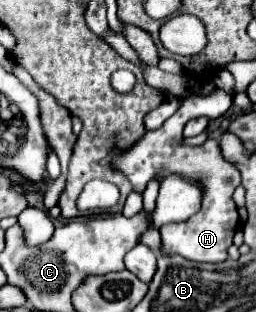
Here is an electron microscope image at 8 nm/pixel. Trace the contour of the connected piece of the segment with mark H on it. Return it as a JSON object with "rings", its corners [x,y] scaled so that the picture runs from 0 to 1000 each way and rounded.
{"rings":[[[836,282],[805,308],[734,308],[719,314],[703,353],[664,372],[617,417],[570,417],[555,442],[492,481],[445,468],[430,494],[398,513],[406,532],[430,532],[438,545],[484,558],[539,622],[570,609],[570,590],[586,577],[609,571],[617,583],[633,583],[664,558],[695,558],[719,564],[719,577],[766,577],[766,590],[781,590],[789,667],[727,712],[664,712],[625,724],[641,814],[695,814],[750,840],[875,840],[891,827],[891,795],[906,788],[906,763],[930,724],[930,679],[906,622],[922,596],[938,596],[938,551],[875,513],[875,500],[859,494],[859,455],[836,442],[813,442],[781,468],[711,462],[711,410],[719,385],[785,372],[840,381],[875,369],[898,340],[906,308],[859,282]]]}

